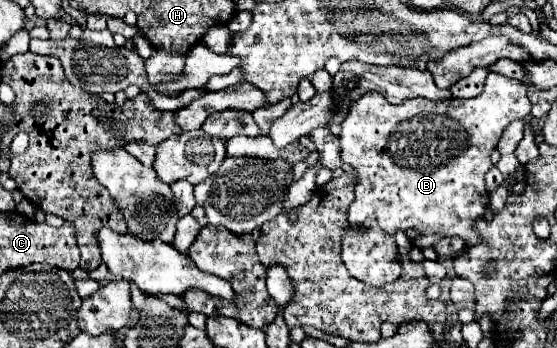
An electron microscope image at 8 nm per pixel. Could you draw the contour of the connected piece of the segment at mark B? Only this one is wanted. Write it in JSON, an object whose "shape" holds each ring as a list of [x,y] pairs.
{"shape":[[[490,72],[486,78],[484,92],[470,100],[426,100],[412,98],[400,106],[390,104],[378,92],[368,92],[356,100],[342,122],[340,146],[342,162],[350,164],[358,172],[356,198],[348,208],[348,232],[342,238],[342,262],[348,272],[370,284],[384,286],[394,282],[402,274],[398,249],[394,246],[394,234],[398,230],[420,228],[422,234],[440,232],[444,236],[458,236],[468,246],[478,242],[478,232],[474,232],[474,220],[482,218],[488,206],[488,192],[484,186],[486,172],[494,166],[490,162],[490,152],[496,148],[504,128],[530,112],[530,100],[526,96],[526,86],[518,80],[504,78]]]}

